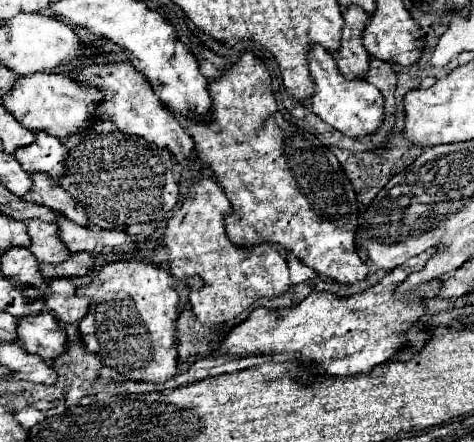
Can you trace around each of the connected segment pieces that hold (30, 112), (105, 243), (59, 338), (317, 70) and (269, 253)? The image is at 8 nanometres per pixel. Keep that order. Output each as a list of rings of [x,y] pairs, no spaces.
[[[33,73],[27,77],[19,77],[13,89],[1,99],[1,105],[13,113],[13,117],[31,131],[47,131],[53,137],[67,137],[71,133],[81,131],[95,119],[93,105],[101,99],[97,89],[81,87],[73,79],[61,73]]]
[[[57,213],[55,221],[59,229],[59,239],[69,251],[89,251],[89,253],[131,253],[135,249],[133,239],[117,229],[99,229],[95,225],[77,225]]]
[[[45,311],[39,315],[29,315],[19,319],[17,343],[27,353],[39,355],[41,359],[49,361],[65,351],[67,337],[61,325],[55,321],[55,317]]]
[[[311,45],[307,51],[307,61],[309,61],[309,73],[313,77],[315,91],[309,97],[309,109],[321,117],[325,123],[335,127],[347,137],[363,137],[367,133],[373,133],[381,121],[383,121],[383,97],[375,85],[367,83],[365,79],[345,79],[331,53],[323,49],[321,45]]]
[[[199,177],[187,187],[181,209],[165,225],[163,243],[169,251],[169,271],[177,279],[191,275],[203,279],[203,287],[191,291],[189,301],[195,317],[205,325],[231,321],[255,299],[273,297],[291,287],[285,257],[275,245],[259,243],[245,249],[227,237],[223,217],[229,209],[223,189],[211,177]]]

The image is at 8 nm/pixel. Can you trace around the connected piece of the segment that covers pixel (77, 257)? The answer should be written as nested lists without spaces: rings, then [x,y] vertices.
[[[69,253],[65,261],[61,263],[41,263],[39,271],[45,279],[49,277],[75,277],[75,275],[87,275],[93,267],[93,257],[89,253]]]

